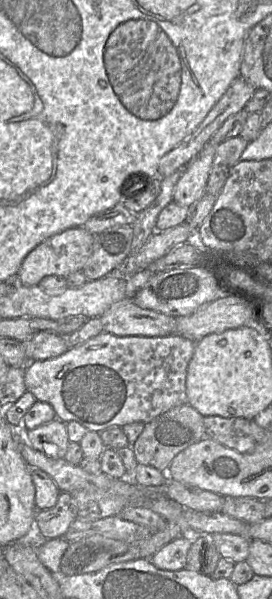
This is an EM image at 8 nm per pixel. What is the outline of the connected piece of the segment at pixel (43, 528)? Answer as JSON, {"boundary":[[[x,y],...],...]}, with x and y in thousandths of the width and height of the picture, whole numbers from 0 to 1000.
{"boundary":[[[224,820],[202,845],[140,851],[129,866],[147,886],[173,900],[235,896],[254,878],[279,866],[261,826]]]}

